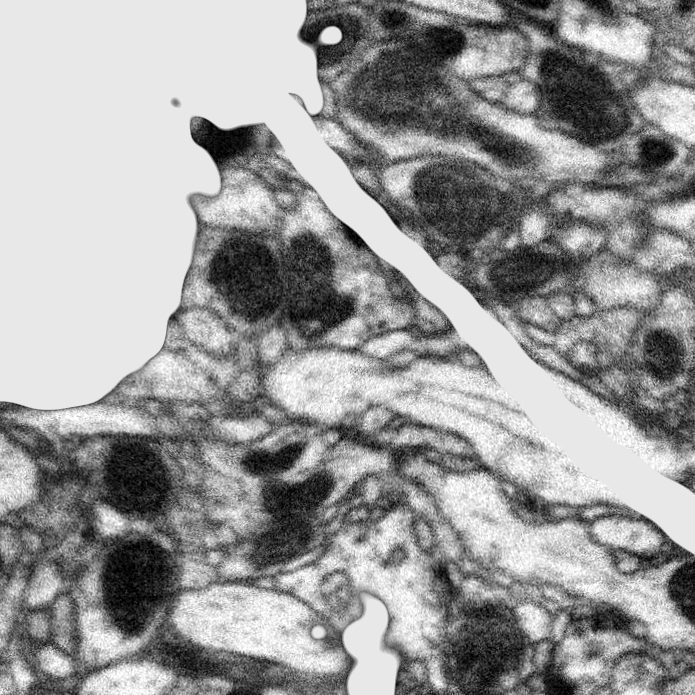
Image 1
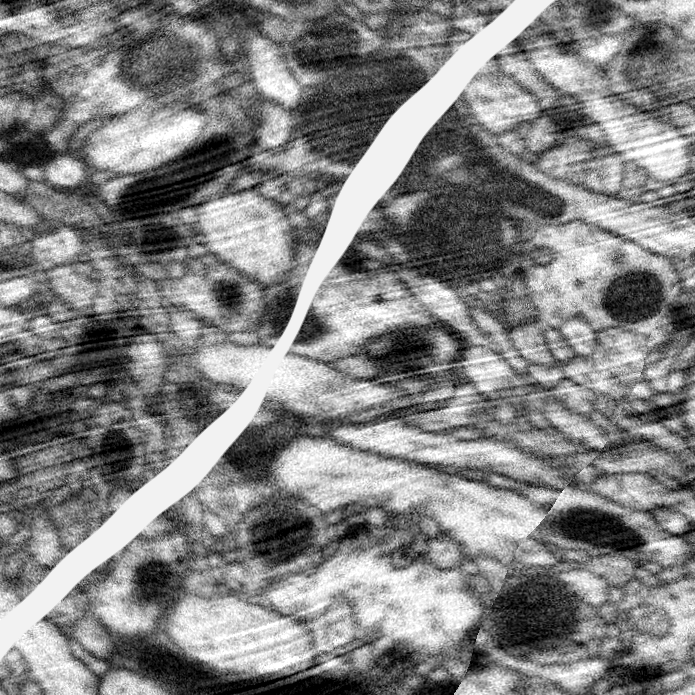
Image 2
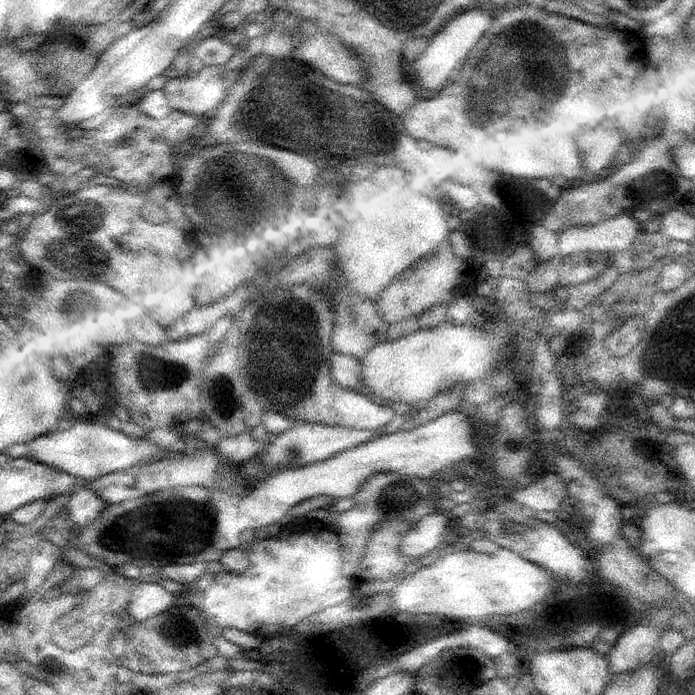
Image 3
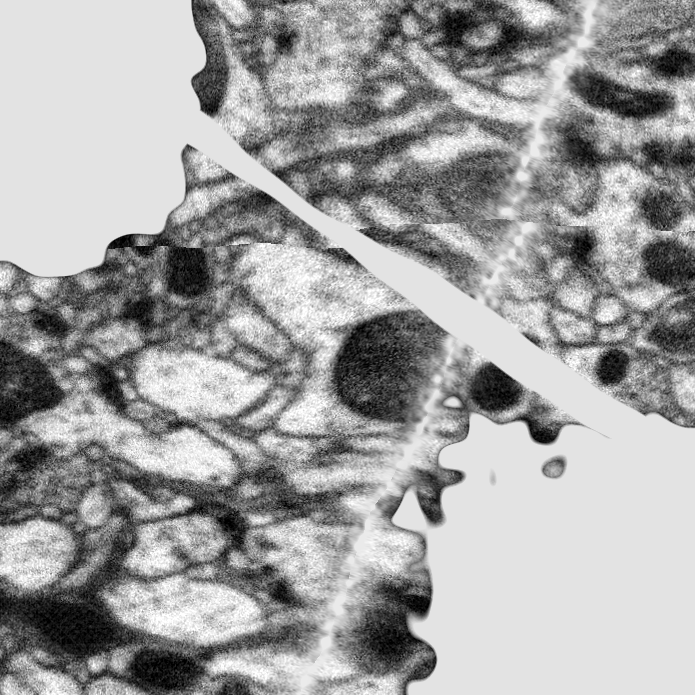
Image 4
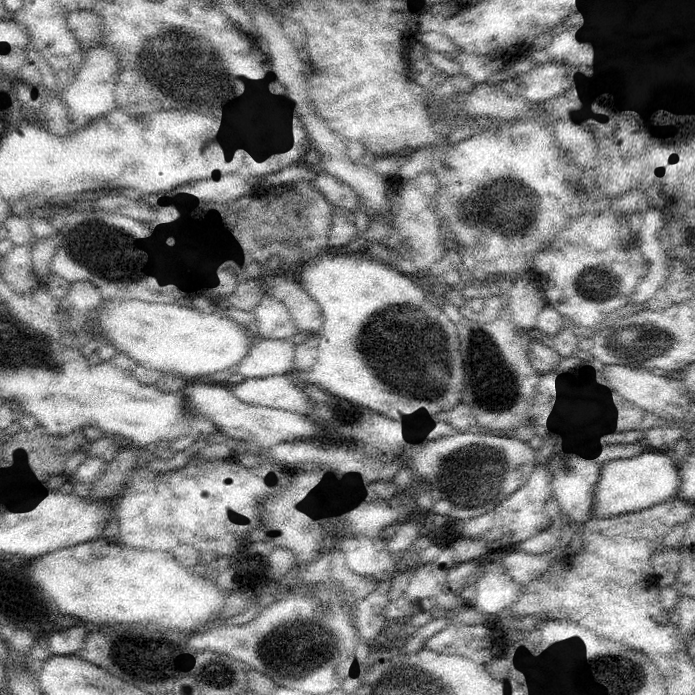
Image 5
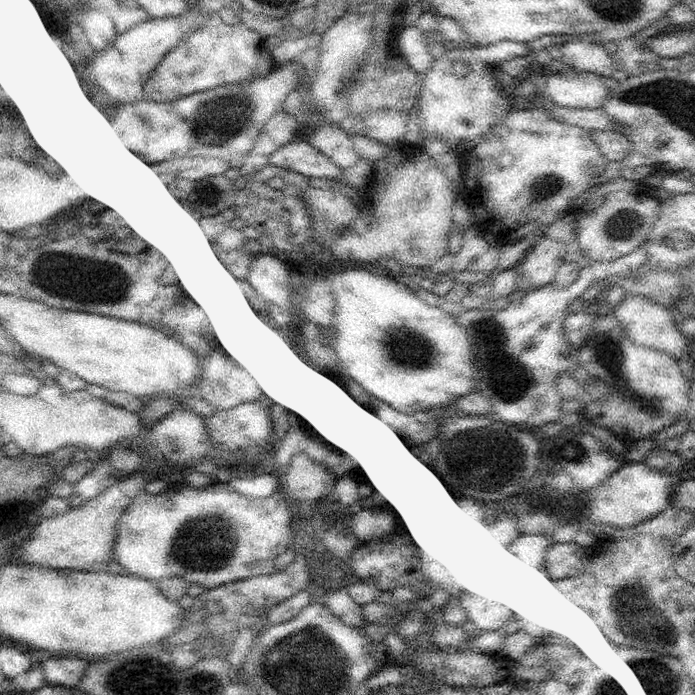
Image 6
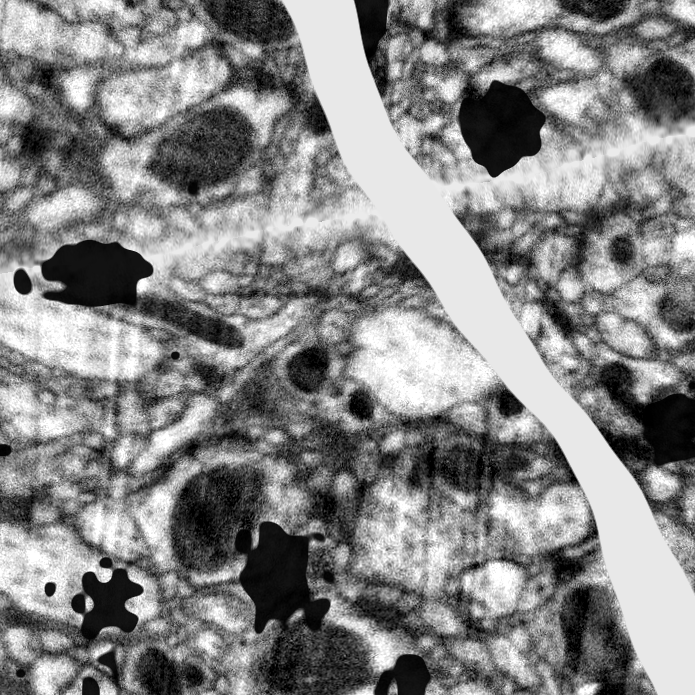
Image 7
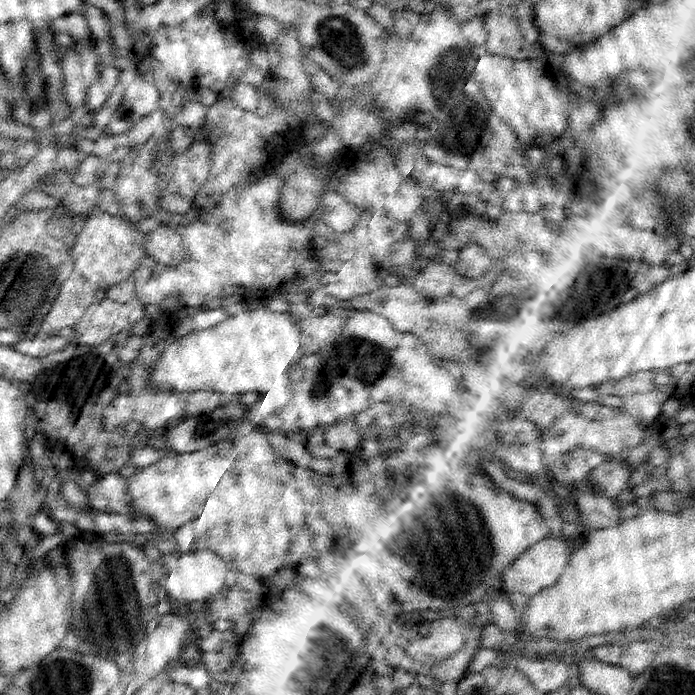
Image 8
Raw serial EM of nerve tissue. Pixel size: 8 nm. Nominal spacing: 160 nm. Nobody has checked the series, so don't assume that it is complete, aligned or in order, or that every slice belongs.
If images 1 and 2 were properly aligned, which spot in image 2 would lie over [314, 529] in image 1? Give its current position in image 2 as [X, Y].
[317, 534]

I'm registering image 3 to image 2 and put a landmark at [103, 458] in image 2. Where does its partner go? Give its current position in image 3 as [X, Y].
[535, 474]

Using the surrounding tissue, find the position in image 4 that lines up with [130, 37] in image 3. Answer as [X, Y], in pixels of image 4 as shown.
[572, 0]

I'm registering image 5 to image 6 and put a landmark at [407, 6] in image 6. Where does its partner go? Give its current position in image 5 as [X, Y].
[408, 37]

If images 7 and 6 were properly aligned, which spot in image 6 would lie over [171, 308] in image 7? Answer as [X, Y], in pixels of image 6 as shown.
[172, 305]

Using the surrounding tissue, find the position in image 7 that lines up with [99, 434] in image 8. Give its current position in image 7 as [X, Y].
[625, 433]

